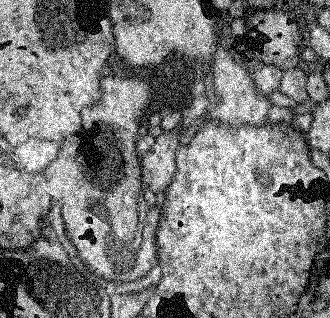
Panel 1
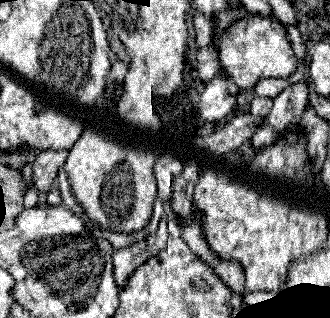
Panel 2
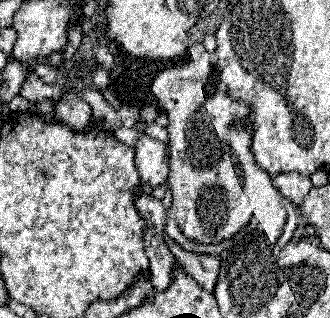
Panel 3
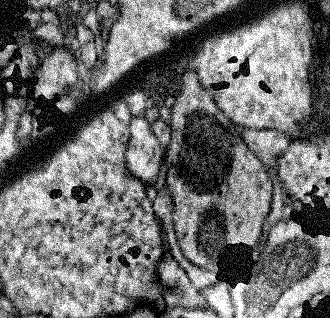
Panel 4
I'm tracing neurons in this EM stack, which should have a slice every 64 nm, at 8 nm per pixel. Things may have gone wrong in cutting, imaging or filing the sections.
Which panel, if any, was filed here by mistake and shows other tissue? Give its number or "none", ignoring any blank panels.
none

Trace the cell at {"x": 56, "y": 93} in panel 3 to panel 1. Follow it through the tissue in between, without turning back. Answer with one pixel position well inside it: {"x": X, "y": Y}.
{"x": 277, "y": 99}

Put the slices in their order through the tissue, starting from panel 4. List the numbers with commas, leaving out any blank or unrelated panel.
4, 1, 3, 2

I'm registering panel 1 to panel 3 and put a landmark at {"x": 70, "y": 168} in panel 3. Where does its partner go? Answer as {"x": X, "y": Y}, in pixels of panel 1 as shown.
{"x": 238, "y": 176}

